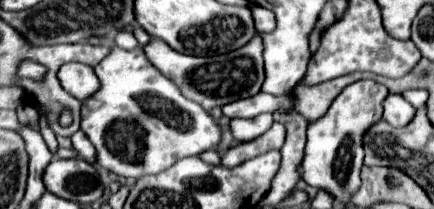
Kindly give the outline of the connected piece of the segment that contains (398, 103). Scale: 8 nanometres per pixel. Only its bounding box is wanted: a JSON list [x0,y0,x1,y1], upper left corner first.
[384,94,416,128]

